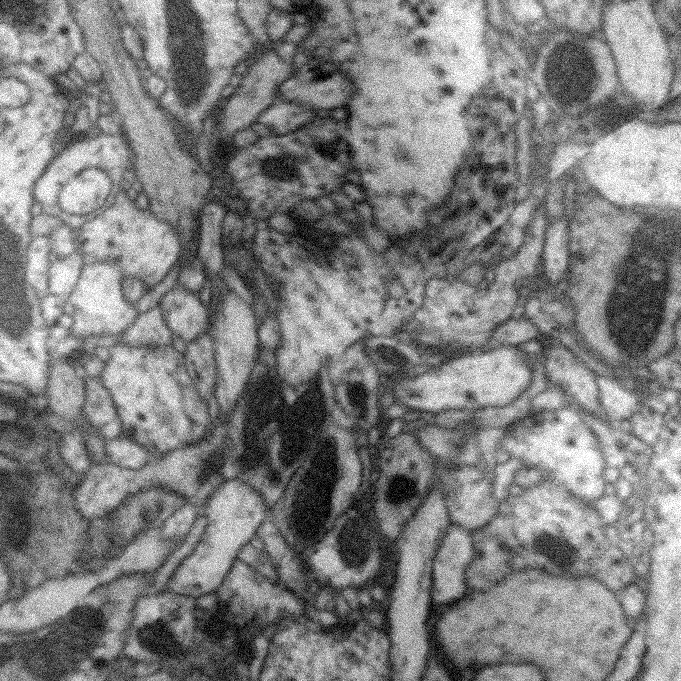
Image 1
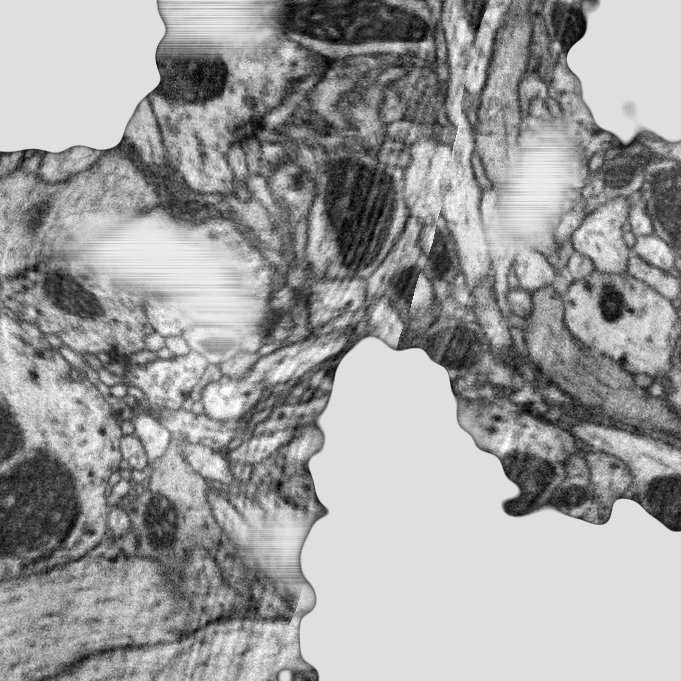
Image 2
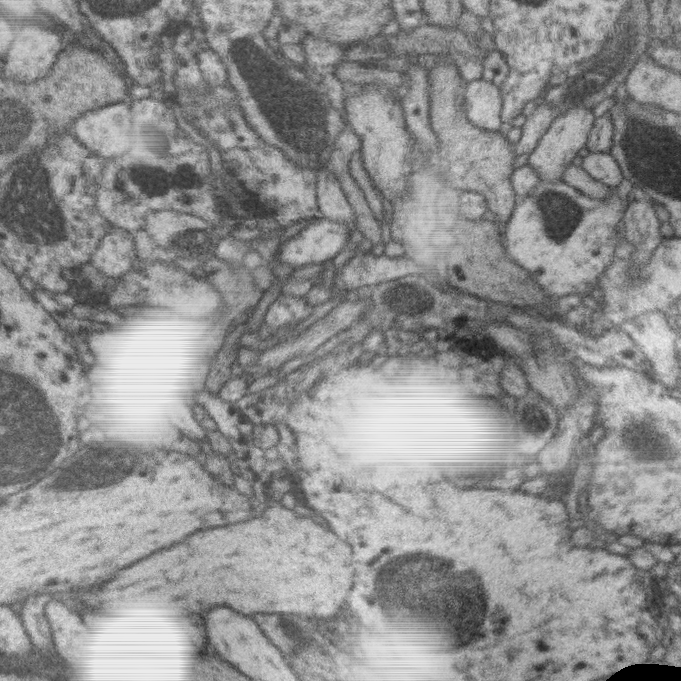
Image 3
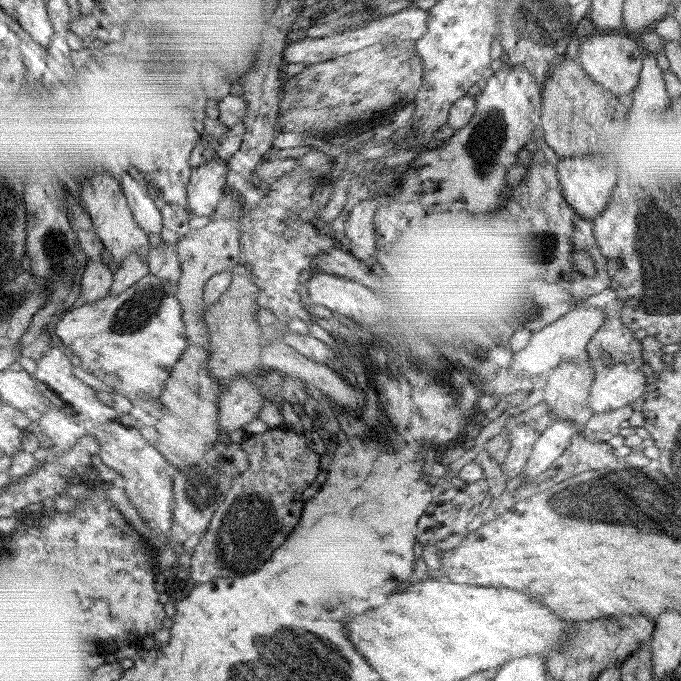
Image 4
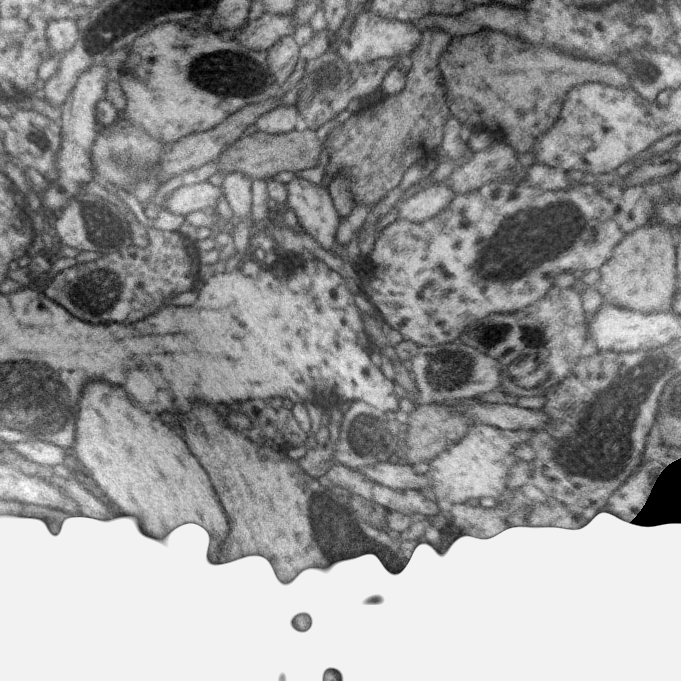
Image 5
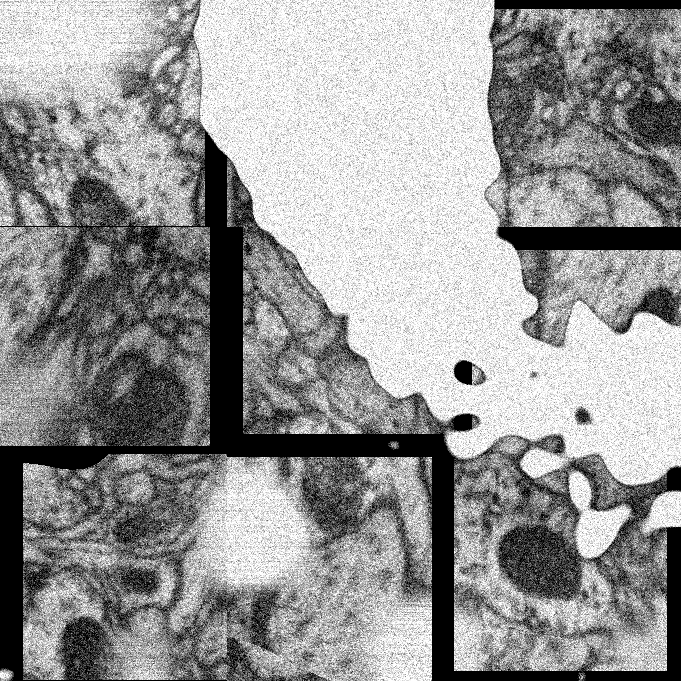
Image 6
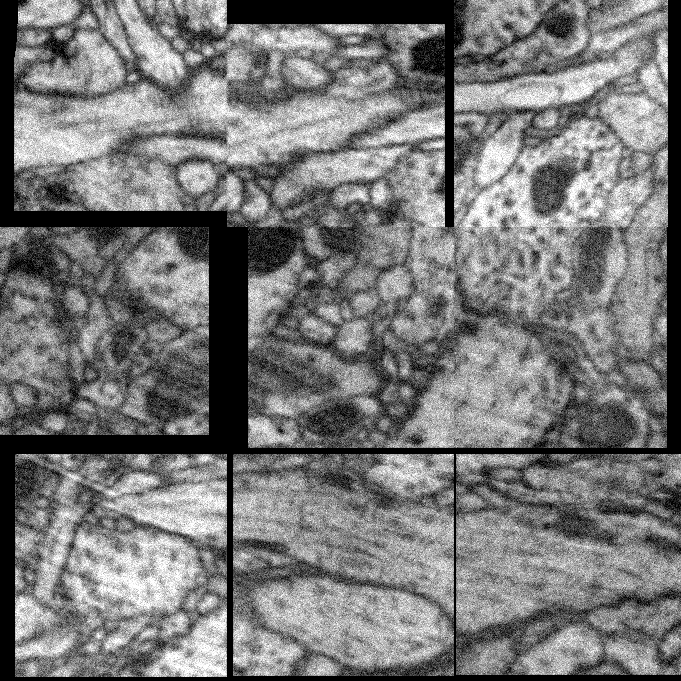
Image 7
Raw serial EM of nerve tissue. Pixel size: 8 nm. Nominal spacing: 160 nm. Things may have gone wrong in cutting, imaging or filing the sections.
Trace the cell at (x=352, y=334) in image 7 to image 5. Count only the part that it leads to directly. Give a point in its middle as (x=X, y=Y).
(x=184, y=200)

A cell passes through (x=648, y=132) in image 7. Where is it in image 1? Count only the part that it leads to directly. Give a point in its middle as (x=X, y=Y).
(x=572, y=627)

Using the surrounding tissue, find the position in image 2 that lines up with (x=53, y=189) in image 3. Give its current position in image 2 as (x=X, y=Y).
(x=73, y=267)

